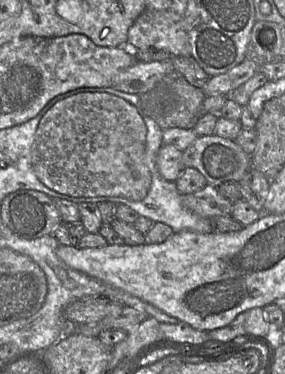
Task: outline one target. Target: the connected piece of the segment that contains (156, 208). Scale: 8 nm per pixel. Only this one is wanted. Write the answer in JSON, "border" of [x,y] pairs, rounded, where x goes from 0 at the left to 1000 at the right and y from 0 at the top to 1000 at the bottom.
{"border":[[[547,377],[533,380],[512,414],[516,447],[533,471],[533,489],[512,527],[502,532],[502,540],[460,540],[460,535],[435,532],[435,548],[477,564],[491,578],[530,586],[540,596],[565,594],[593,602],[607,612],[611,623],[639,615],[740,623],[747,615],[737,599],[737,586],[705,580],[646,553],[639,543],[639,521],[625,513],[618,484],[589,484],[558,463],[547,433],[558,398],[561,385],[554,390]]]}

